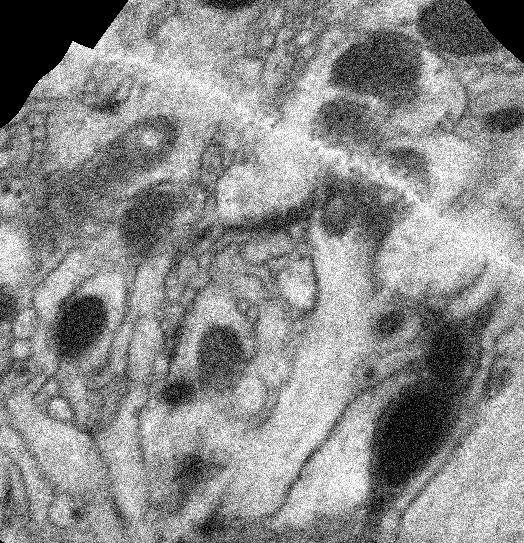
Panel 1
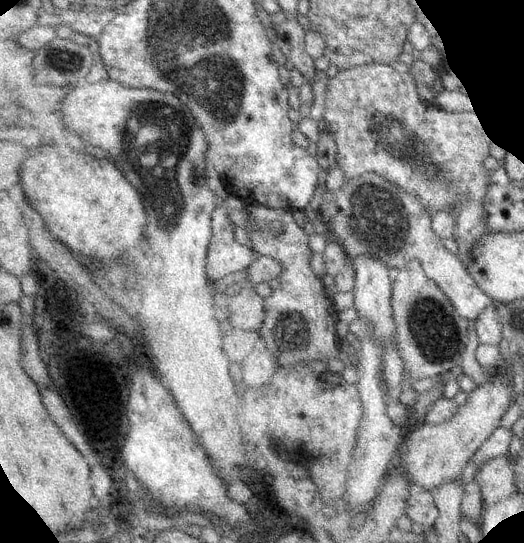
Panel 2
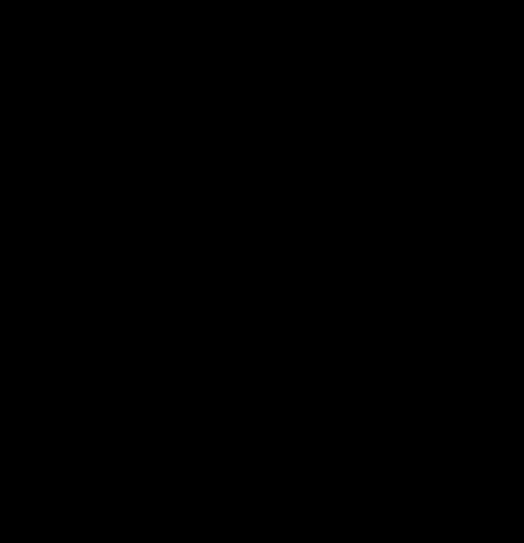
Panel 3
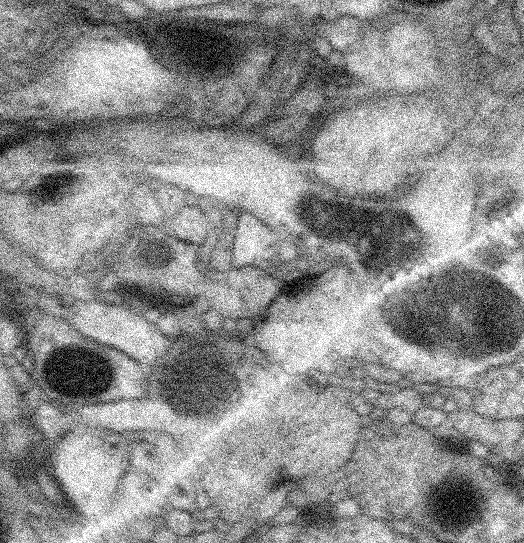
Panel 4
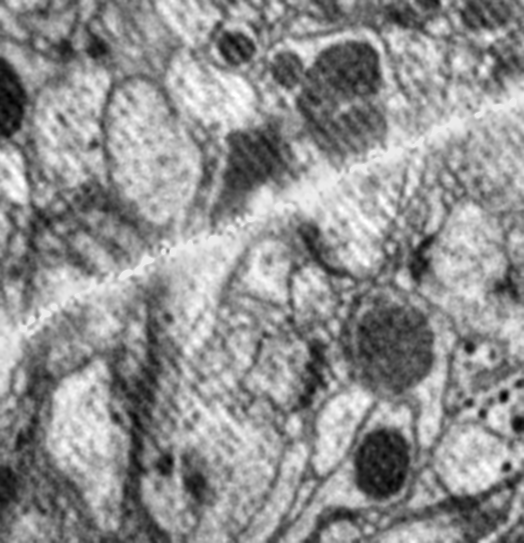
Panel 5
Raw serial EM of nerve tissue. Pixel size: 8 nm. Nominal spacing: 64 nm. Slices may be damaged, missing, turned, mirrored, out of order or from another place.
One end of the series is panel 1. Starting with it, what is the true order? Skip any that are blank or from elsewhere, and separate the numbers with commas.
1, 2, 4, 5

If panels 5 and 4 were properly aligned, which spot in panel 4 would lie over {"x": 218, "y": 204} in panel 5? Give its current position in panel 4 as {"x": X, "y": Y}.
{"x": 339, "y": 206}

